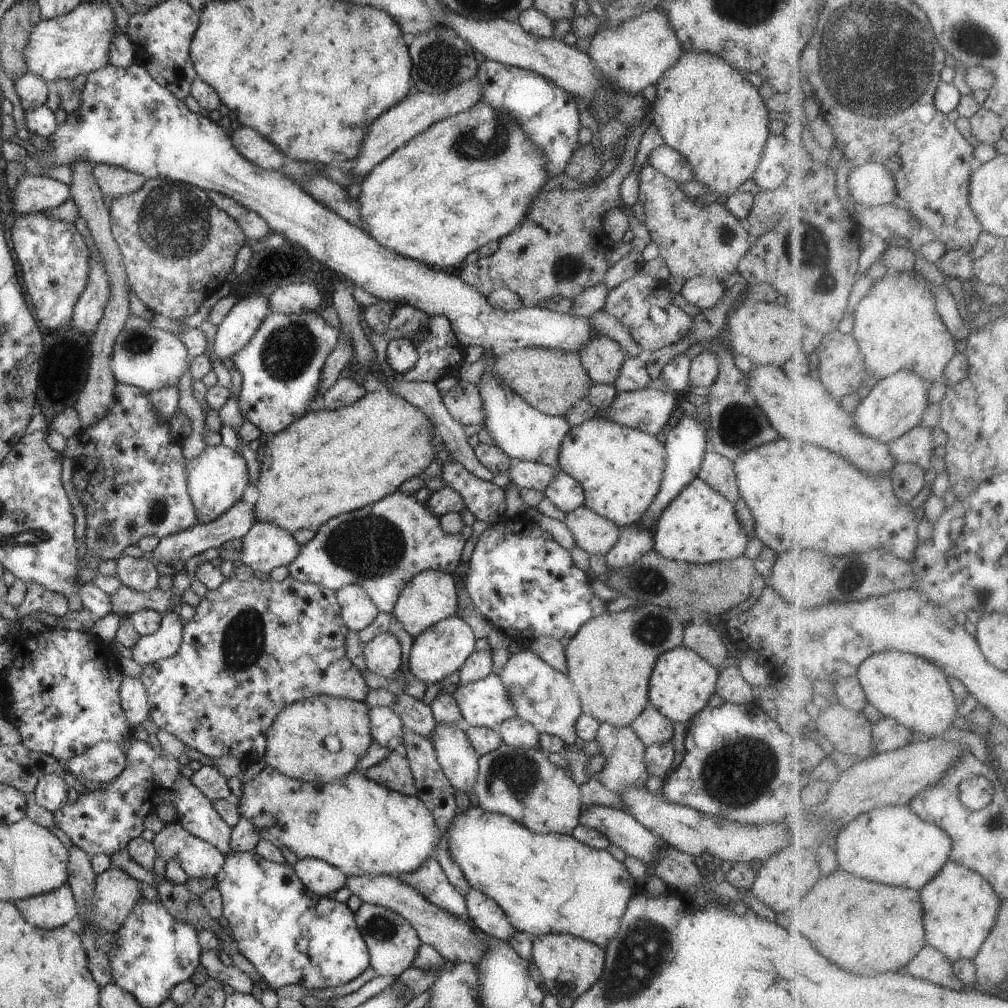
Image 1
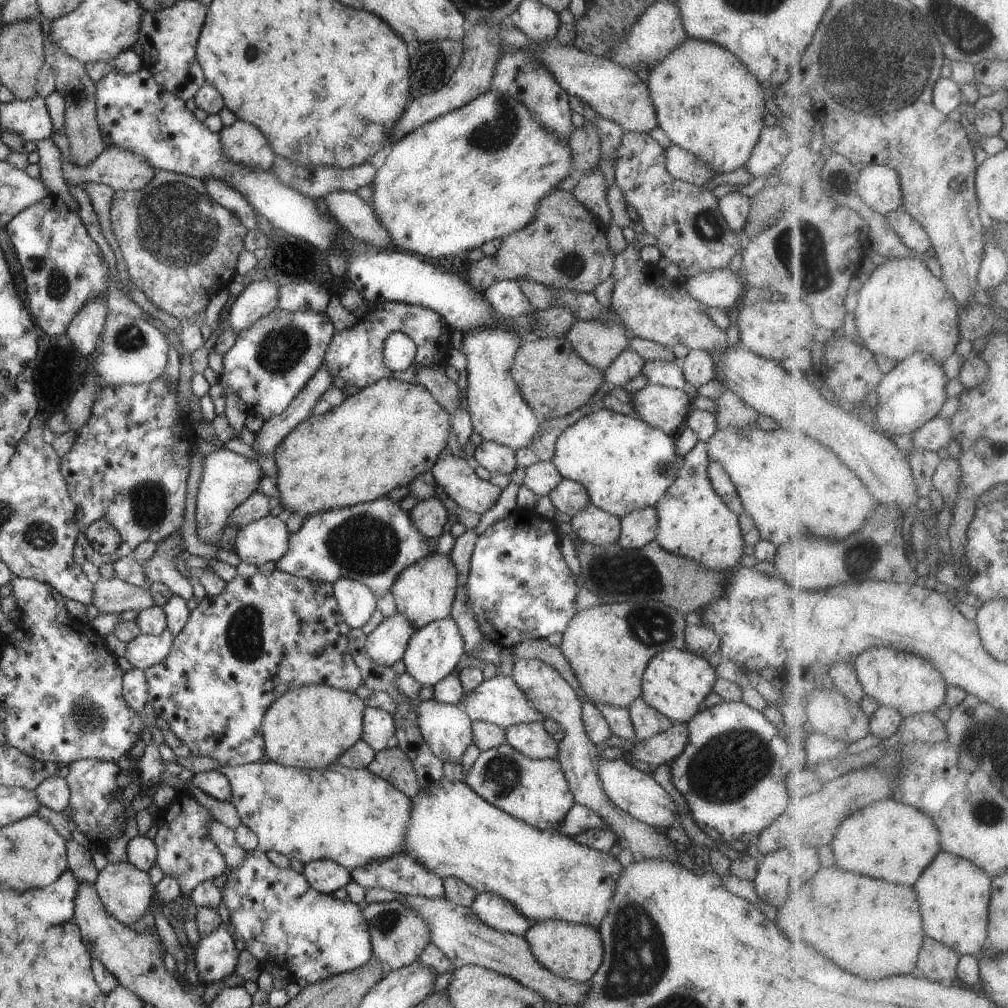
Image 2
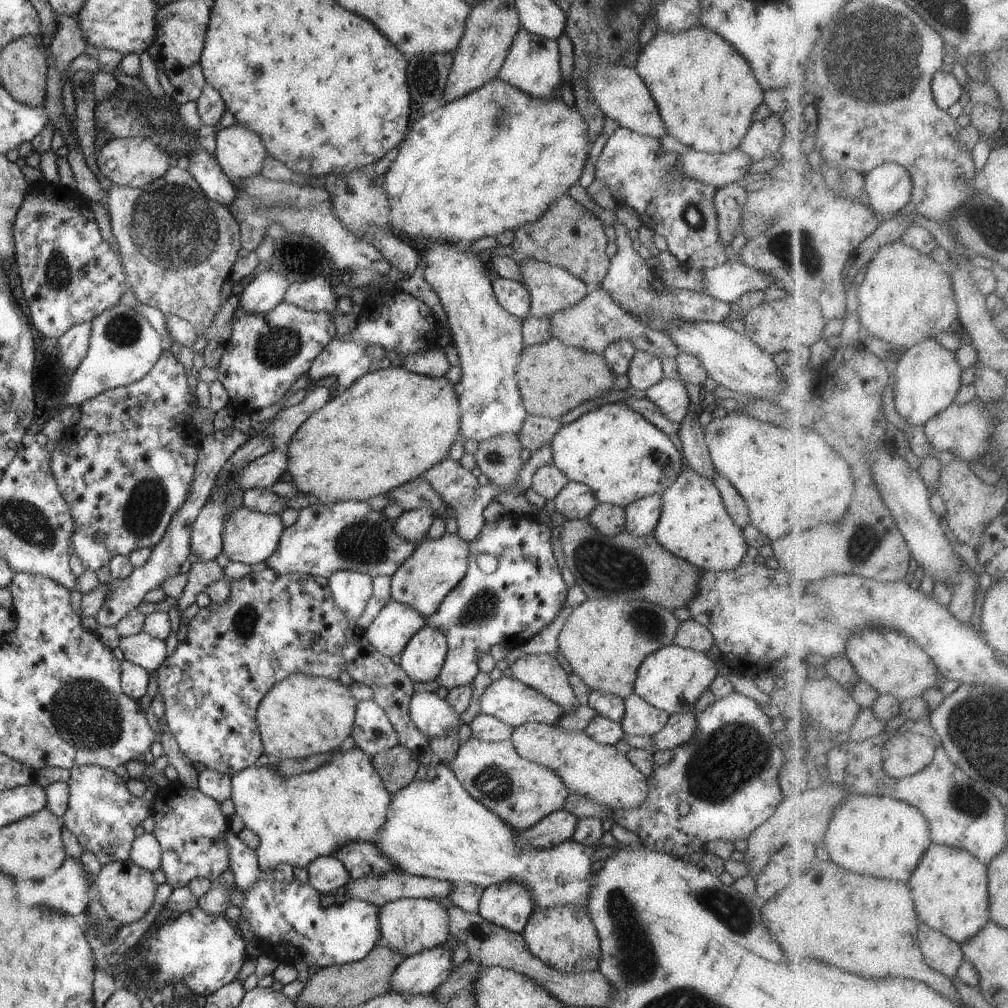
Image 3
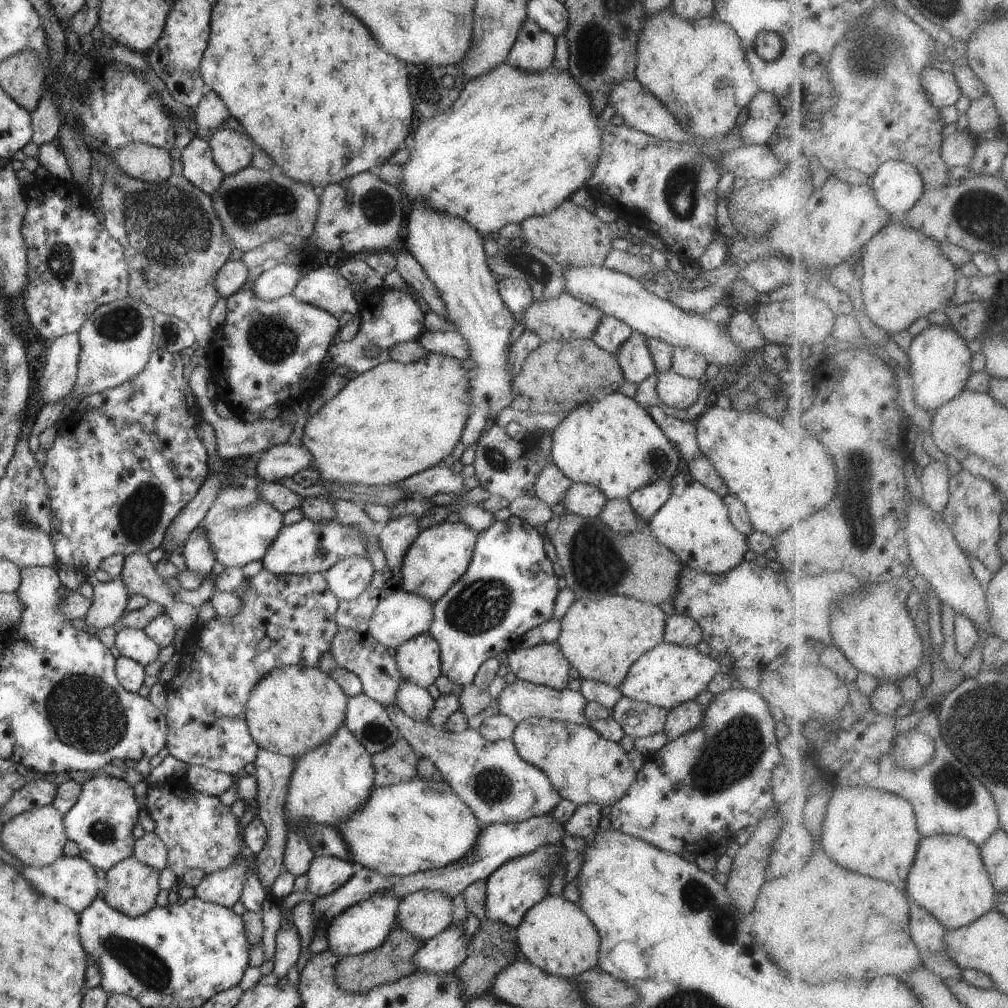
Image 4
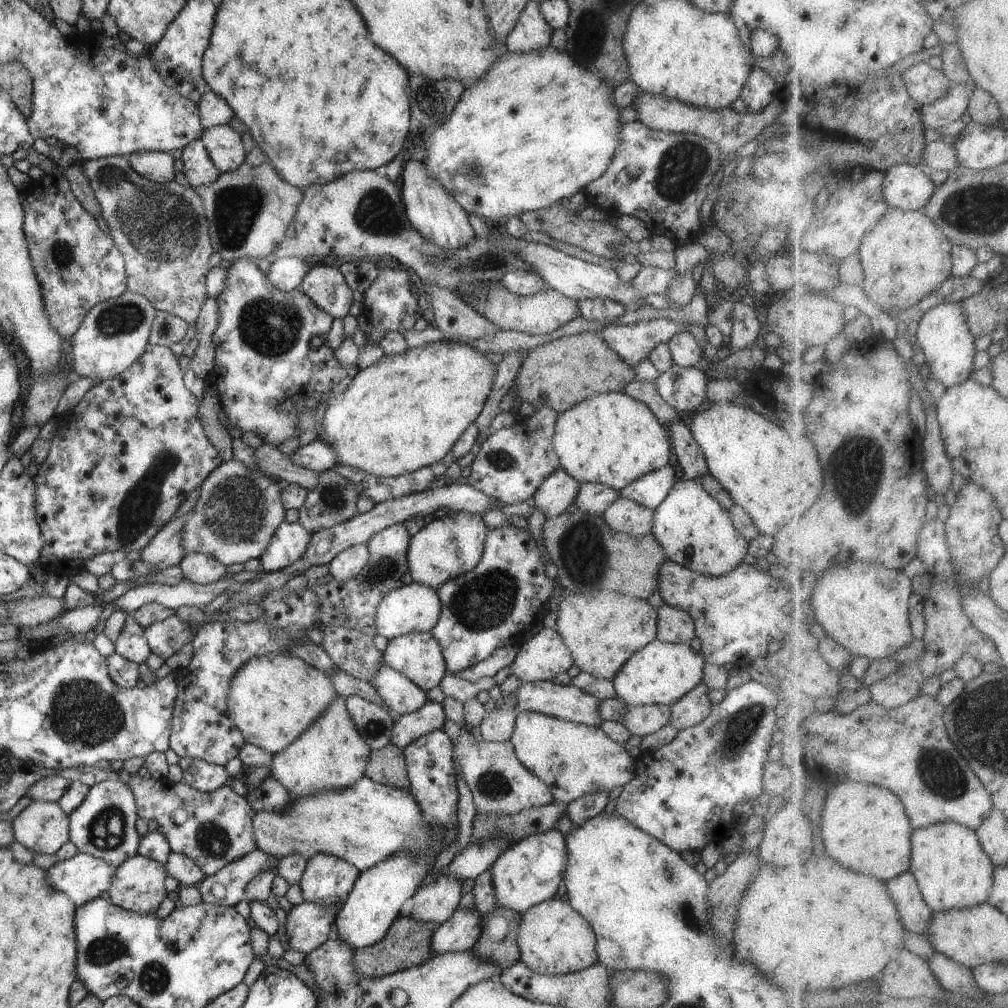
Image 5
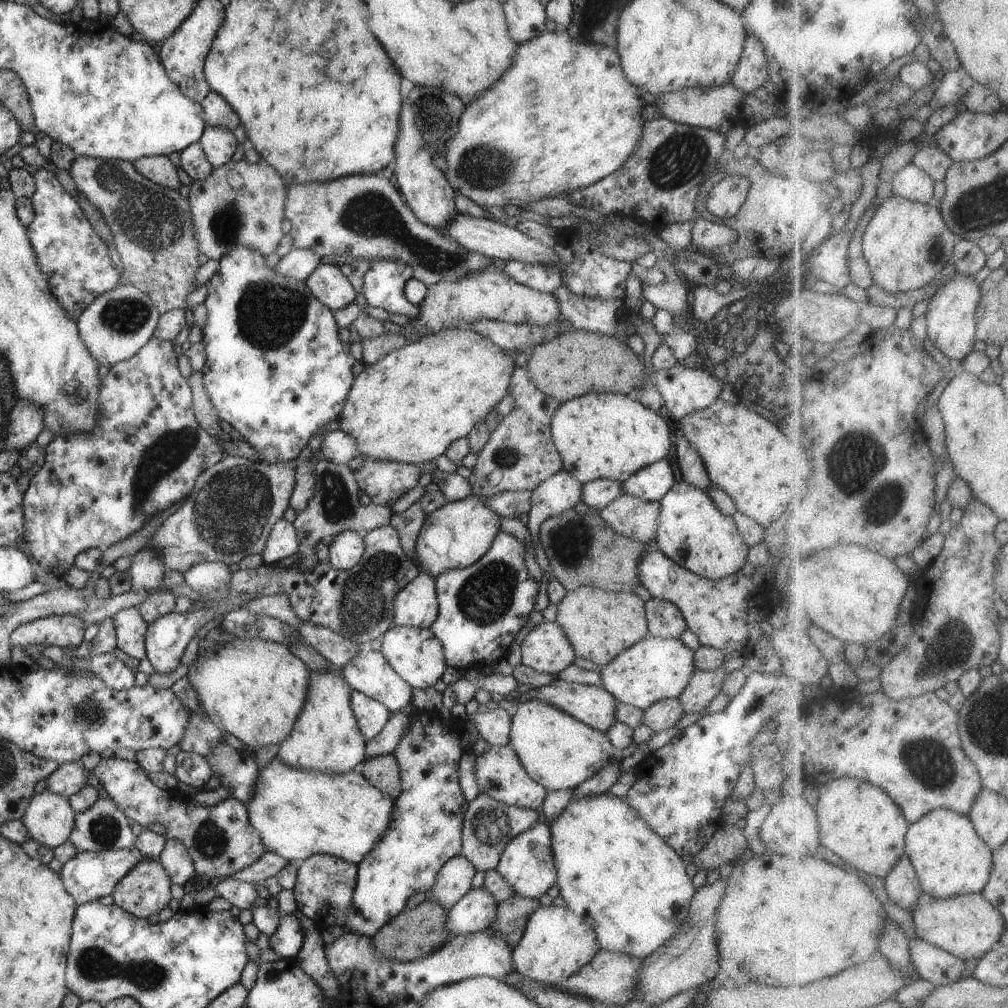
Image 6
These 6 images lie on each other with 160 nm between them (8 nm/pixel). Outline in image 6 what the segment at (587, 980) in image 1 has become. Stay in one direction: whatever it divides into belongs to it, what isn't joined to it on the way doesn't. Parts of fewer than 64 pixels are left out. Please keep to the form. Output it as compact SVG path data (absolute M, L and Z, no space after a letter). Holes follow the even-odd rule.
M542 905L530 916L522 938L511 949L512 970L533 981L559 985L588 964L599 950L596 933L583 917L568 908Z

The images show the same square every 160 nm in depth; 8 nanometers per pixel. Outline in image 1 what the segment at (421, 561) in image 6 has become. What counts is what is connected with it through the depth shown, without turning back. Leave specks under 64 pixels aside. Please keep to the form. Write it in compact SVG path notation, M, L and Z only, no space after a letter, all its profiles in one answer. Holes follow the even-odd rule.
M444 570L420 572L402 588L391 614L412 638L420 636L424 630L434 624L458 615L458 588L455 576Z

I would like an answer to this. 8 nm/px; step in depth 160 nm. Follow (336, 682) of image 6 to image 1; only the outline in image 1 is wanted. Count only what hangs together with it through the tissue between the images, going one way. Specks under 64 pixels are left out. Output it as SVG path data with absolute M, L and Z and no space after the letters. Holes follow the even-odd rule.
M267 766L254 778L243 779L238 811L254 824L260 839L274 844L278 849L288 848L298 859L324 860L346 877L362 874L400 876L416 872L428 858L435 855L439 842L434 816L417 797L392 792L382 784L368 780L364 773L357 770L332 784L315 784L292 780Z

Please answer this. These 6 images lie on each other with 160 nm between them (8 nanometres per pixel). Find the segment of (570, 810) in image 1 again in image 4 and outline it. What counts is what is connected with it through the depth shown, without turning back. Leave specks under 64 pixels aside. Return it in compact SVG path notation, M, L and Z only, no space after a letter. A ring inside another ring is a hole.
M386 706L390 720L416 755L434 762L443 780L464 800L484 826L518 823L552 813L562 798L548 776L520 758L511 739L485 740L477 730L446 732L429 722L411 720L396 706Z

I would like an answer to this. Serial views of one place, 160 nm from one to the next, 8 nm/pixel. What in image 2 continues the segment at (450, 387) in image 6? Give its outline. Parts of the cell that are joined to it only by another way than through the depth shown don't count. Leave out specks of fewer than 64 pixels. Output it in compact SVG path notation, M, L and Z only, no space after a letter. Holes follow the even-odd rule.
M384 378L374 384L353 390L346 400L325 414L312 414L300 422L274 448L277 465L276 487L285 515L297 513L303 519L340 508L387 497L400 486L409 486L418 476L432 471L436 460L446 449L452 416L426 390L415 383Z

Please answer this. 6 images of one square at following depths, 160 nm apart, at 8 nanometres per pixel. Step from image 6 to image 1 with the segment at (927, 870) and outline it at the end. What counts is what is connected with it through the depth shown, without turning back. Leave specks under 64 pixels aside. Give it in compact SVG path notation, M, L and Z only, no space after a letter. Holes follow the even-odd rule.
M950 860L942 874L922 890L922 897L927 909L929 945L944 952L952 961L975 960L1000 922L1000 908L1004 902L995 885L980 872Z

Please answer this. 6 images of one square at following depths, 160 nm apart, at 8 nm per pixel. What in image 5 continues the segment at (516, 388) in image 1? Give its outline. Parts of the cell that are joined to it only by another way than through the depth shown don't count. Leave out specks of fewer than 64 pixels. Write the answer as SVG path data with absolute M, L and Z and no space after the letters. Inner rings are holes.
M594 331L560 336L556 340L531 348L527 351L525 362L521 365L521 372L516 380L518 390L514 393L511 389L504 395L498 405L500 413L508 412L516 399L526 401L534 407L540 405L551 406L558 414L580 404L580 401L600 393L622 393L624 387L635 380L635 368L628 364L619 354L616 354L610 345Z

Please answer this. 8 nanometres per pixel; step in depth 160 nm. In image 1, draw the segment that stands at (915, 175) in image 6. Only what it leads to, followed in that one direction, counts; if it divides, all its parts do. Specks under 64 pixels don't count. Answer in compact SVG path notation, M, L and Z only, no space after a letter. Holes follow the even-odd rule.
M883 163L852 166L849 190L858 203L868 207L893 204L899 196L896 176Z

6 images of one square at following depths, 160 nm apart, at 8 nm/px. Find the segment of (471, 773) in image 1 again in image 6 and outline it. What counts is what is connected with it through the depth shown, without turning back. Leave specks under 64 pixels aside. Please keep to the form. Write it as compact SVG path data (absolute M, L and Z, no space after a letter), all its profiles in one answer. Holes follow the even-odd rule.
M368 647L362 648L345 664L345 667L340 668L340 672L353 691L361 692L368 698L376 700L390 712L399 712L401 708L411 703L413 688L394 672L380 651L373 651Z

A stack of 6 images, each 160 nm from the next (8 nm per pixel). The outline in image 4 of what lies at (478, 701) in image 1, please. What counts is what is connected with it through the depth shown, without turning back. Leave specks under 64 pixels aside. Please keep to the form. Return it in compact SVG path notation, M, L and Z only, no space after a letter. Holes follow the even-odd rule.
M520 679L508 684L492 702L492 706L498 710L498 714L508 716L516 724L520 724L530 717L538 717L589 727L591 722L584 716L586 704L587 701L579 691L572 691L567 688L556 690L556 688L538 686Z

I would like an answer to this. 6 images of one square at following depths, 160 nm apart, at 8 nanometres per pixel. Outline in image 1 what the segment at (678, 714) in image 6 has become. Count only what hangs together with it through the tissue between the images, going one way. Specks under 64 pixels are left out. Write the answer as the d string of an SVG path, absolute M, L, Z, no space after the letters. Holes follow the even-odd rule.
M651 705L646 706L640 716L636 716L631 728L645 746L670 742L674 736L673 723Z

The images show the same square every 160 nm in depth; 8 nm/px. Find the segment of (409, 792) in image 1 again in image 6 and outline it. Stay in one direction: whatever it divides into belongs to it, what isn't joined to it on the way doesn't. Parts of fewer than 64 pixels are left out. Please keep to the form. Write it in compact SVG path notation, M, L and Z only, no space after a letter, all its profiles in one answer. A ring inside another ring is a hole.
M392 753L366 759L361 773L374 788L392 800L402 792L400 769Z

